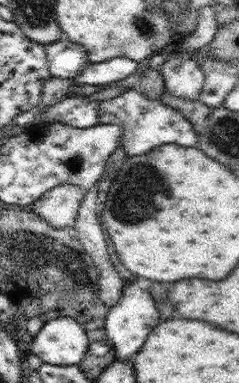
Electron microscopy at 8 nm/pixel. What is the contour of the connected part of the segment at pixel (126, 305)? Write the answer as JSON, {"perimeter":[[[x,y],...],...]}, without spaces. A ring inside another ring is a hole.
{"perimeter":[[[138,281],[125,282],[122,298],[116,303],[116,306],[109,309],[105,317],[105,333],[115,349],[113,356],[128,361],[130,355],[136,353],[144,345],[148,333],[158,323],[160,323],[160,315],[158,315],[152,295],[146,289],[142,289],[138,285]]]}

